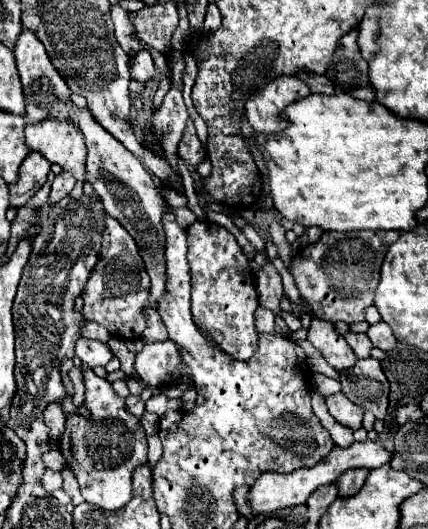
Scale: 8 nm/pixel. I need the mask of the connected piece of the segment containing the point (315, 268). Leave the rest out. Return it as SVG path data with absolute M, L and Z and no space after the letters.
M324 231L318 243L298 251L296 265L292 265L292 277L300 295L310 303L312 313L332 323L364 321L364 309L374 301L382 259L398 235L398 231Z

